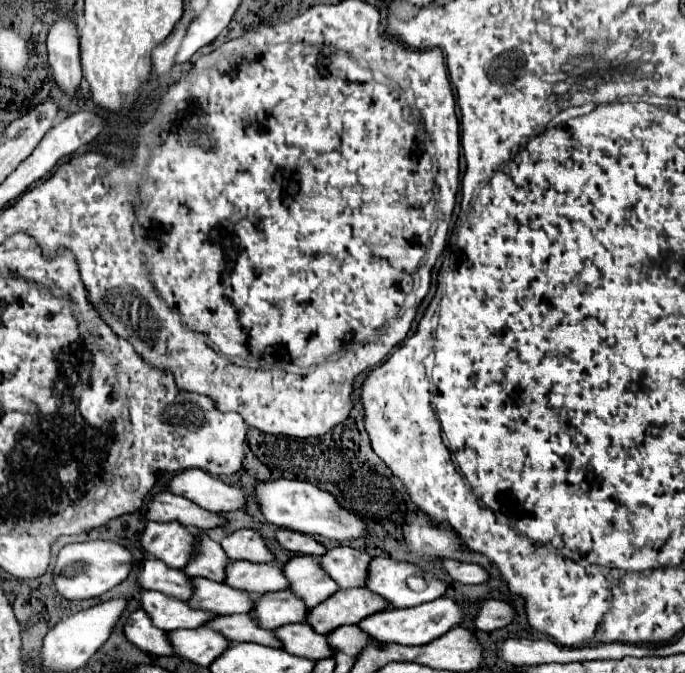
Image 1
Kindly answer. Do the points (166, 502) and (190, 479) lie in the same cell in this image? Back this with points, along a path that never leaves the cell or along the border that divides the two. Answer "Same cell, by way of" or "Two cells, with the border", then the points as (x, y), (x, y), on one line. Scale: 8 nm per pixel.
Two cells, with the border (167, 490), (173, 494), (183, 496), (183, 498), (195, 501), (205, 510), (225, 514)

